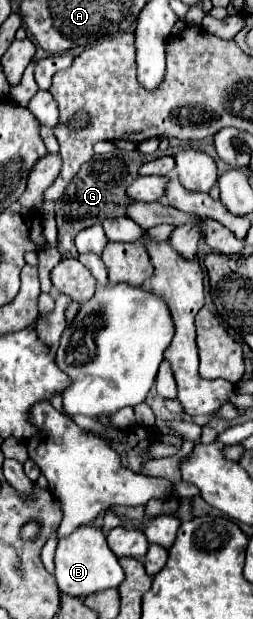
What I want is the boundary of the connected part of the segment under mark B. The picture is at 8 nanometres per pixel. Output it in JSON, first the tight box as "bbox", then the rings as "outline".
{"bbox":[54,524,124,598],"outline":[[[86,524],[76,528],[72,534],[58,540],[56,556],[54,556],[54,578],[62,592],[86,598],[88,594],[106,590],[106,588],[118,588],[124,580],[122,566],[118,564],[118,558],[106,544],[106,536],[98,526]]]}

